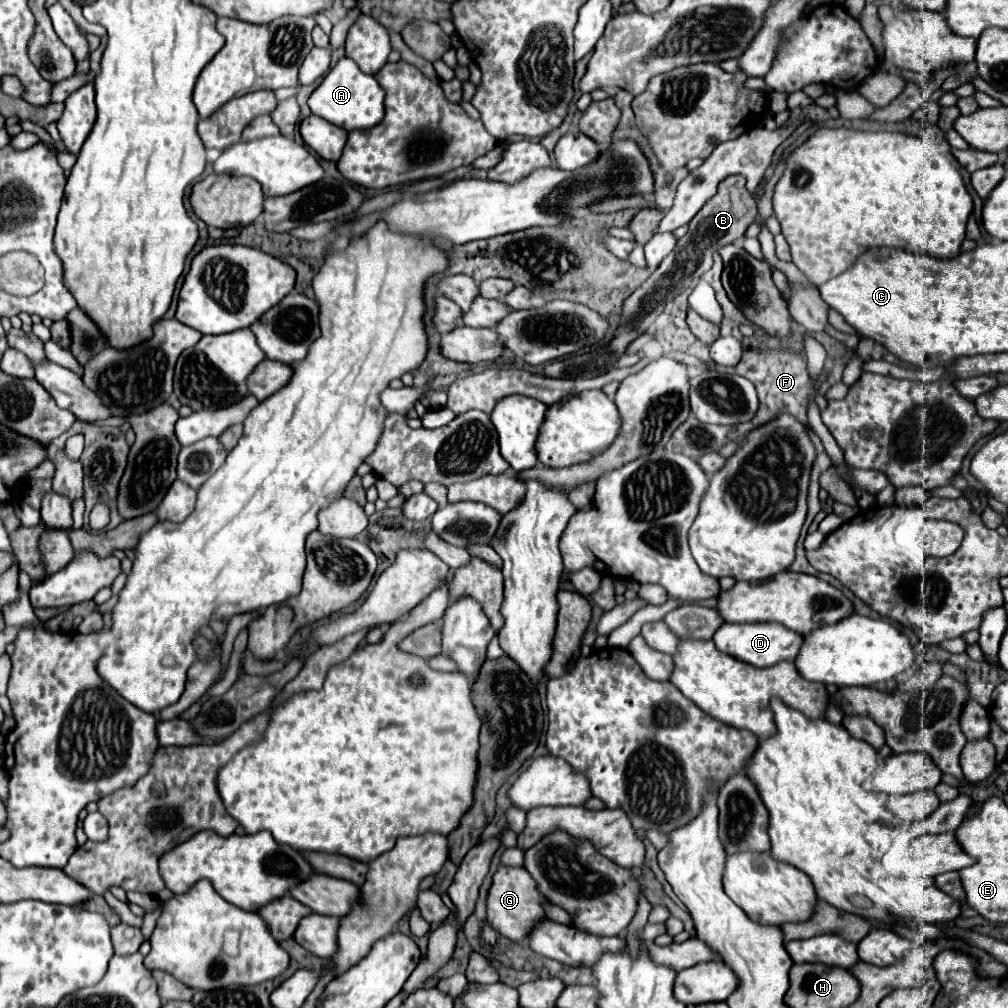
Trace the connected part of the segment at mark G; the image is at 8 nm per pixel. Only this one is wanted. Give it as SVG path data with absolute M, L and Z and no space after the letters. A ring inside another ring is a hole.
M499 865L495 873L495 881L487 893L487 923L499 931L503 937L511 941L523 941L525 929L529 929L529 921L535 921L537 917L545 917L541 909L541 893L537 893L533 877L529 877L525 867L507 867Z

